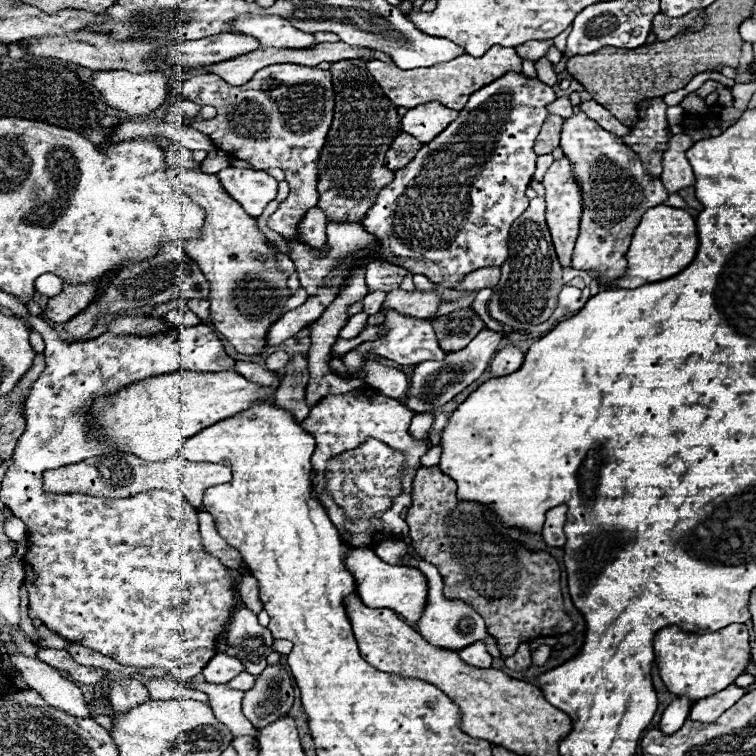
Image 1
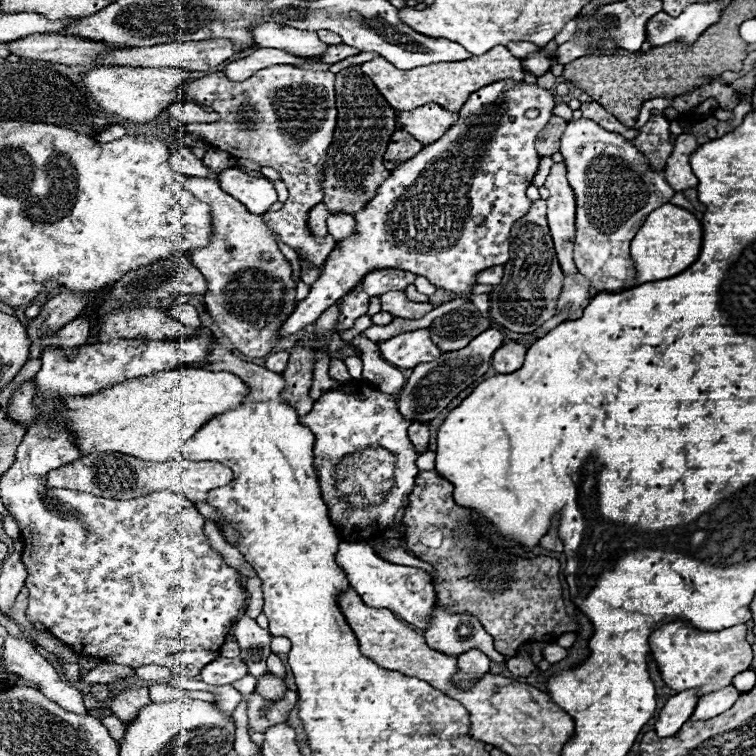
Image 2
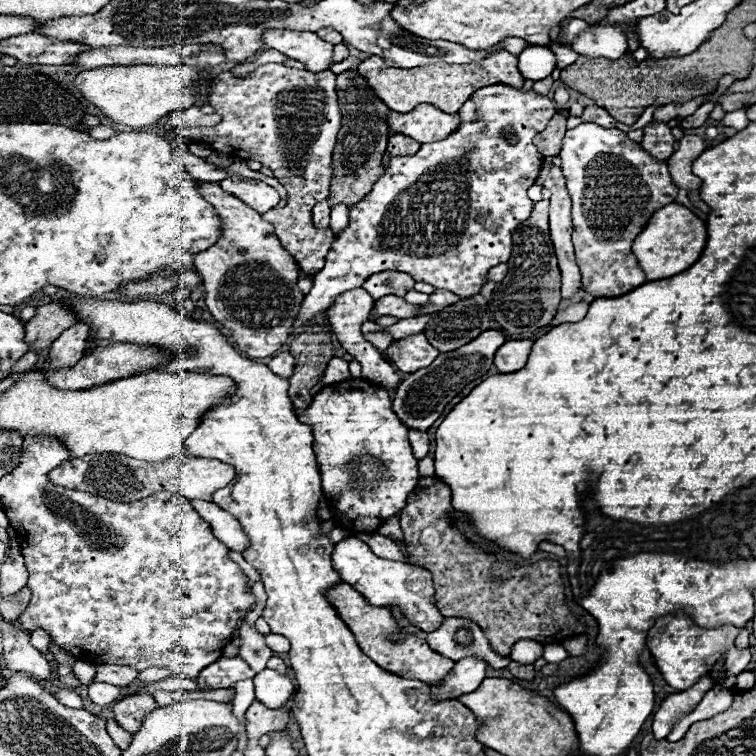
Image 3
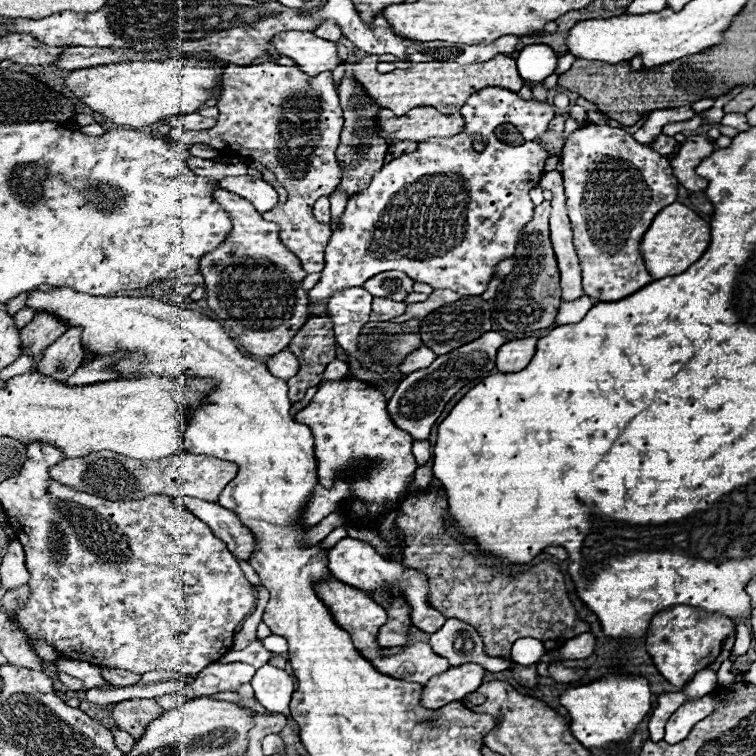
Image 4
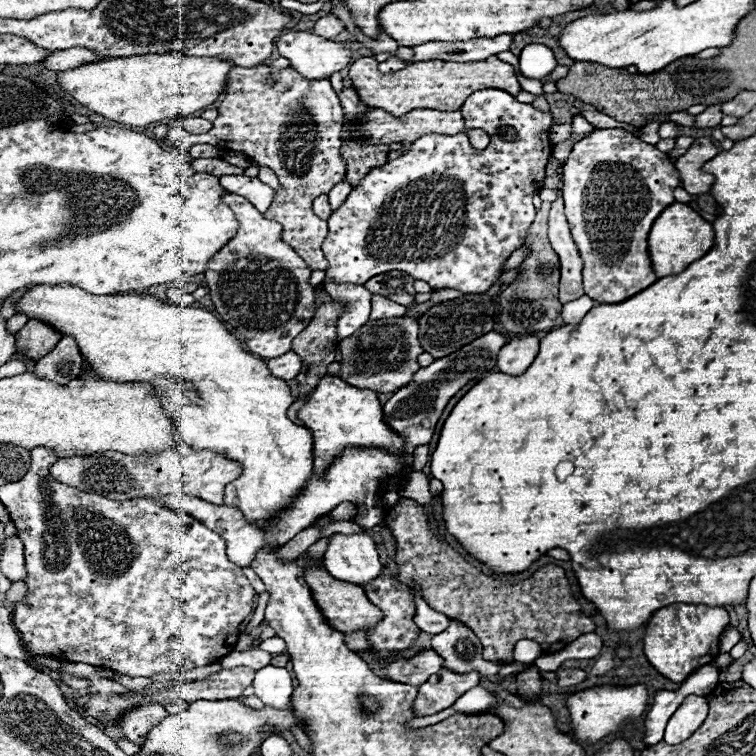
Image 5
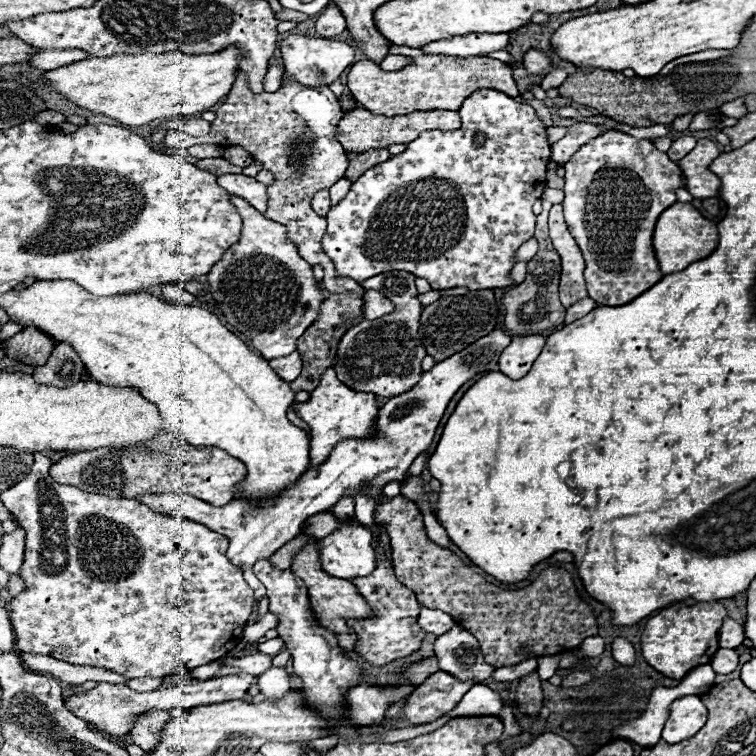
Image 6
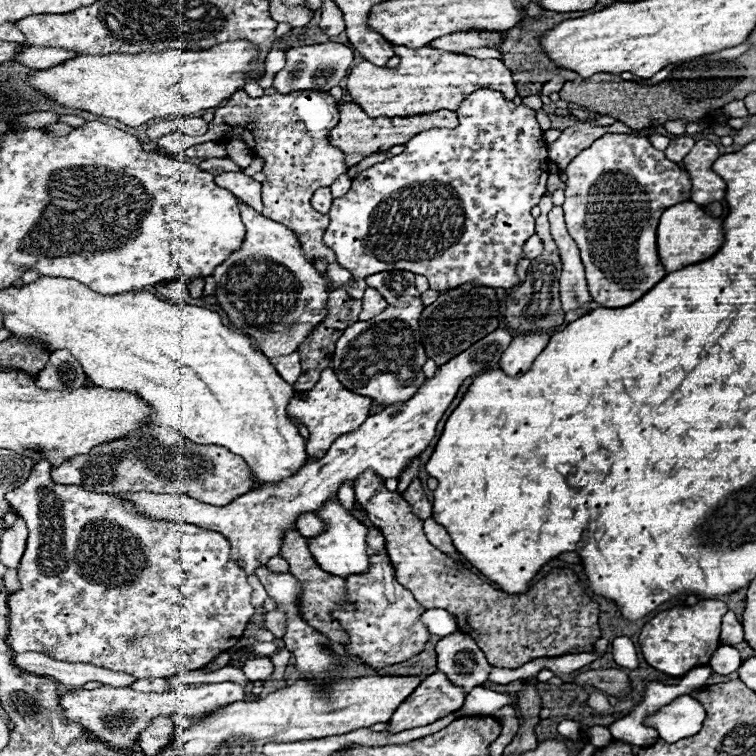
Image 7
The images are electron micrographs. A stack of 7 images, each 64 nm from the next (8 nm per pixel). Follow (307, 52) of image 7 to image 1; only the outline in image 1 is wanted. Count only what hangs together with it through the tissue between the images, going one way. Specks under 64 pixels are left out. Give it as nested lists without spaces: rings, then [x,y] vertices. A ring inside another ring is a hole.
[[[252,16],[252,18],[238,18],[232,22],[234,30],[254,36],[262,46],[274,46],[274,48],[312,48],[318,44],[314,40],[314,34],[300,32],[294,26],[290,26],[288,20],[282,20],[278,16]]]

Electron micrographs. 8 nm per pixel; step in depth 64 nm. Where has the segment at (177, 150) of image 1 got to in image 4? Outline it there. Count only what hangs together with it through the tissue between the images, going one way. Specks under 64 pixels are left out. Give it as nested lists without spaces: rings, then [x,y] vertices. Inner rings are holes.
[[[196,156],[188,158],[188,166],[194,174],[206,176],[212,180],[222,180],[226,176],[244,176],[248,172],[246,164],[222,164],[222,162],[214,162],[214,160],[202,160]]]

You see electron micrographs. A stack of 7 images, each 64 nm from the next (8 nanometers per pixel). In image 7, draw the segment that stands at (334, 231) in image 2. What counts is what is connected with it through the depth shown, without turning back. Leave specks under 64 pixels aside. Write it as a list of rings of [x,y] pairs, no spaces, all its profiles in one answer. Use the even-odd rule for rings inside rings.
[[[346,174],[338,176],[338,180],[334,180],[334,184],[330,186],[330,188],[332,188],[332,198],[344,196],[344,194],[350,190],[350,182],[352,182],[350,176],[346,176]]]

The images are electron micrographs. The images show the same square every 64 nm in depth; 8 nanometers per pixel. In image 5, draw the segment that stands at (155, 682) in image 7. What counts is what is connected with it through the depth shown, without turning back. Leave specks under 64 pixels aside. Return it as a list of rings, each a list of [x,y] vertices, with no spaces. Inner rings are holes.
[[[116,674],[116,682],[120,682],[122,686],[126,686],[130,690],[146,690],[152,686],[150,678],[128,678],[128,676],[120,676],[120,674]]]

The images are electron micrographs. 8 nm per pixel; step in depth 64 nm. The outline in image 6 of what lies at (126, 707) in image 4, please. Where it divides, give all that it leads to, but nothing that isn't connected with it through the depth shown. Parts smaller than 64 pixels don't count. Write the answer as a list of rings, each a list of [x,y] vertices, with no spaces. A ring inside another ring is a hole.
[[[156,710],[156,712],[146,712],[138,718],[138,724],[130,732],[130,740],[140,746],[144,752],[152,752],[152,748],[160,740],[160,732],[166,726],[166,720],[170,720],[168,712]]]

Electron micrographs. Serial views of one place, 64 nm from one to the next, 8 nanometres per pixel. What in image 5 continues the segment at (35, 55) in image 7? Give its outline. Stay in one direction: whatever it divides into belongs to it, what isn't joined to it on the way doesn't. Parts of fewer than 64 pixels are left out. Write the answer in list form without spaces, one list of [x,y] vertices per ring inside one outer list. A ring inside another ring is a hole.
[[[68,48],[62,52],[50,52],[50,56],[46,56],[46,60],[42,60],[42,66],[48,70],[70,70],[76,66],[82,66],[86,62],[96,62],[100,60],[100,56],[96,56],[92,50],[86,48]]]

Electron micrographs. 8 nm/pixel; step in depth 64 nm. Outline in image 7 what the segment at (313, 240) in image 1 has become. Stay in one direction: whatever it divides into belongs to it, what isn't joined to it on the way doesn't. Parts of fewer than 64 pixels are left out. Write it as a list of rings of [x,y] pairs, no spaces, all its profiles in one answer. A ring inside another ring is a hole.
[[[326,186],[326,188],[318,188],[316,192],[314,192],[314,196],[312,196],[312,206],[314,206],[314,210],[318,210],[318,212],[328,212],[330,210],[330,206],[332,206],[332,196],[330,196],[330,188]]]

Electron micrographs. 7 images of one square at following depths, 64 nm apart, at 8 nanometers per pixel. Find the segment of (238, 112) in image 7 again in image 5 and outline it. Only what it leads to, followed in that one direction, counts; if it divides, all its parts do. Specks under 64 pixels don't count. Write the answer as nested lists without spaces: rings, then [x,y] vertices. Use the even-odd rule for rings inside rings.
[[[234,66],[228,74],[226,98],[218,108],[212,130],[192,136],[182,128],[171,128],[166,139],[178,150],[190,150],[194,144],[212,144],[224,150],[244,152],[256,164],[274,170],[282,188],[276,190],[274,202],[264,216],[284,226],[284,242],[290,244],[312,270],[326,270],[328,262],[320,246],[328,228],[326,220],[312,212],[312,202],[316,196],[330,192],[334,184],[344,180],[346,162],[340,160],[340,130],[346,118],[330,80],[304,80],[296,70],[284,68],[276,72],[276,84],[268,86],[266,76],[270,72],[270,66]],[[324,282],[326,292],[336,302],[348,302],[346,312],[338,320],[338,338],[348,338],[354,330],[358,330],[362,324],[368,322],[370,314],[370,296],[372,292],[366,292],[360,284],[334,284]]]

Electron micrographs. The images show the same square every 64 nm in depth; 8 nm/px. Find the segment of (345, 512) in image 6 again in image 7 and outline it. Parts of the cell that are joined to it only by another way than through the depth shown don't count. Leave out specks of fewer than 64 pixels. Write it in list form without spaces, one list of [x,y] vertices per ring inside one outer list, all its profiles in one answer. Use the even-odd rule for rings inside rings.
[[[342,484],[342,488],[338,490],[338,498],[340,498],[340,504],[348,510],[354,508],[354,490],[352,490],[352,484]]]

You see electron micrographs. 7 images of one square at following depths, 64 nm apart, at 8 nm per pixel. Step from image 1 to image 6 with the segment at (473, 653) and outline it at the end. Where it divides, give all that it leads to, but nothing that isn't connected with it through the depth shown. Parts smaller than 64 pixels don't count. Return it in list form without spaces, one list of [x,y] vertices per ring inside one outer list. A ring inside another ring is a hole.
[[[438,670],[414,688],[404,704],[400,720],[406,724],[434,722],[450,712],[470,688],[472,682],[460,682],[454,676]]]

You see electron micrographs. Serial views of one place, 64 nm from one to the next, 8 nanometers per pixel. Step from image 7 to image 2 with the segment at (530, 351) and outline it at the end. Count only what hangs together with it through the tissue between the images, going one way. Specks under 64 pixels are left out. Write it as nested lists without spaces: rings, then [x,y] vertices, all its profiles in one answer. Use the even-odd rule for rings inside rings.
[[[508,342],[502,344],[496,352],[494,352],[494,360],[492,366],[496,368],[496,372],[500,374],[510,374],[522,367],[524,356],[526,356],[526,344],[520,342]]]

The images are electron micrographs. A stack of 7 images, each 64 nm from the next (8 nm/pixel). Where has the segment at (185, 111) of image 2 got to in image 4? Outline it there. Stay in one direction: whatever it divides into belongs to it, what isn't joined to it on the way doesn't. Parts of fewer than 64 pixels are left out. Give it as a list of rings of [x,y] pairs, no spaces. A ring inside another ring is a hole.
[[[192,112],[192,114],[174,116],[174,118],[170,118],[168,124],[170,126],[184,126],[186,130],[206,130],[216,124],[216,118],[204,118],[198,112]]]

